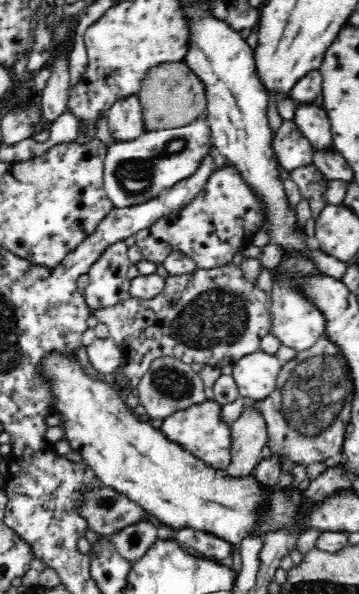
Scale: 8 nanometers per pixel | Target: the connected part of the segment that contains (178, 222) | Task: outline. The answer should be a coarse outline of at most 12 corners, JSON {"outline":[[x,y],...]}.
{"outline":[[233,165],[189,207],[135,234],[145,259],[171,252],[227,266],[251,243],[260,204]]}

